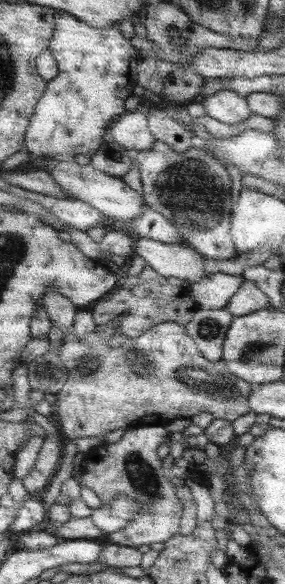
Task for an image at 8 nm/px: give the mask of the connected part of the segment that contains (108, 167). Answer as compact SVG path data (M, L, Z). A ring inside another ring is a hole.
M106 139L102 147L85 162L90 163L95 170L120 179L123 179L133 166L128 150L110 139Z

